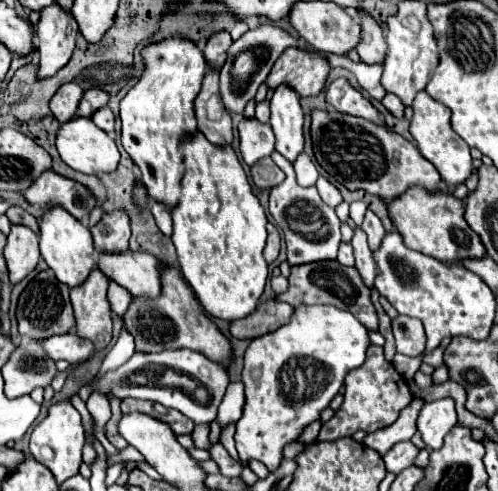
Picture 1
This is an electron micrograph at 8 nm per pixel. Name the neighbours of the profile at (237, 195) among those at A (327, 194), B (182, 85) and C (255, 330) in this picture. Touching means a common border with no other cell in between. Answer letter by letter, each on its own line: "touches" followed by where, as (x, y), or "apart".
A: apart
B: touches (182, 165)
C: touches (247, 315)

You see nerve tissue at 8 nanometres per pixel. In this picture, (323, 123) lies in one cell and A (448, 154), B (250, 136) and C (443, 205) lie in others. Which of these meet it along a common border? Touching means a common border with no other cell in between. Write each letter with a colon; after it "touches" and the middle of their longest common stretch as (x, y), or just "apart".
A: touches (428, 160)
B: apart
C: touches (414, 186)

